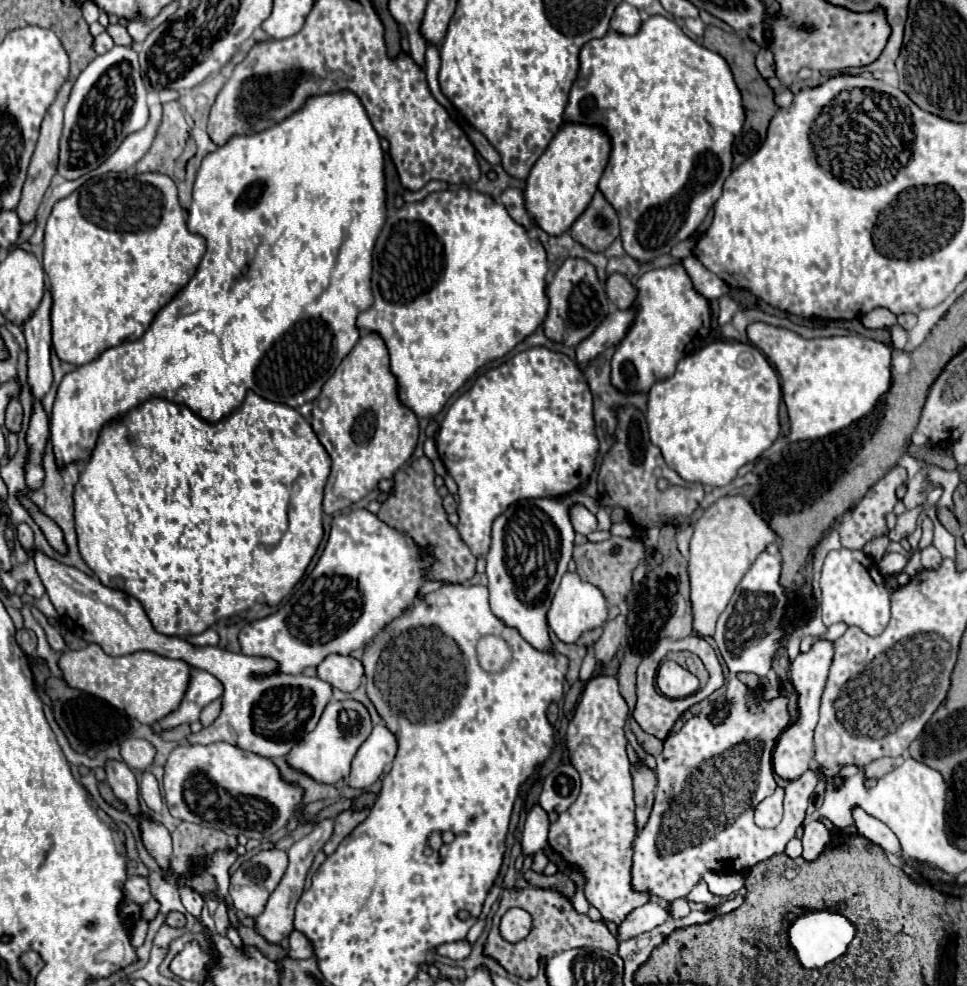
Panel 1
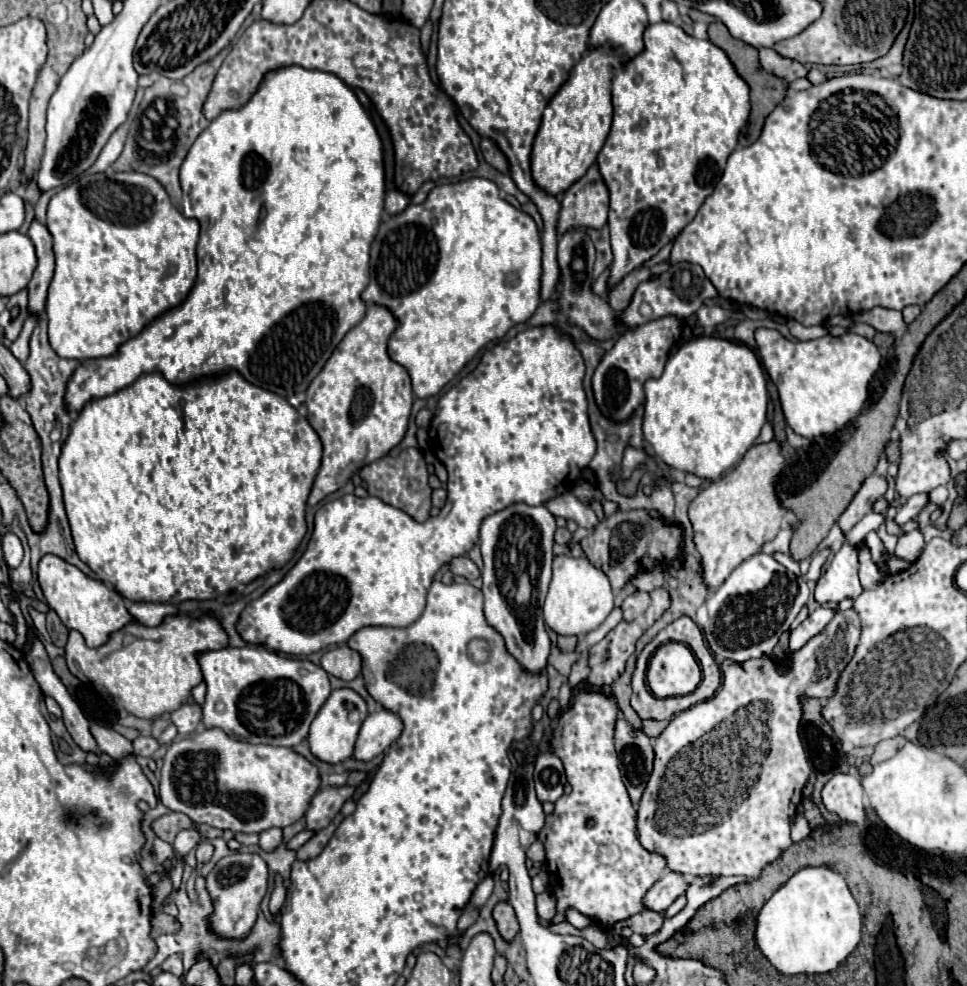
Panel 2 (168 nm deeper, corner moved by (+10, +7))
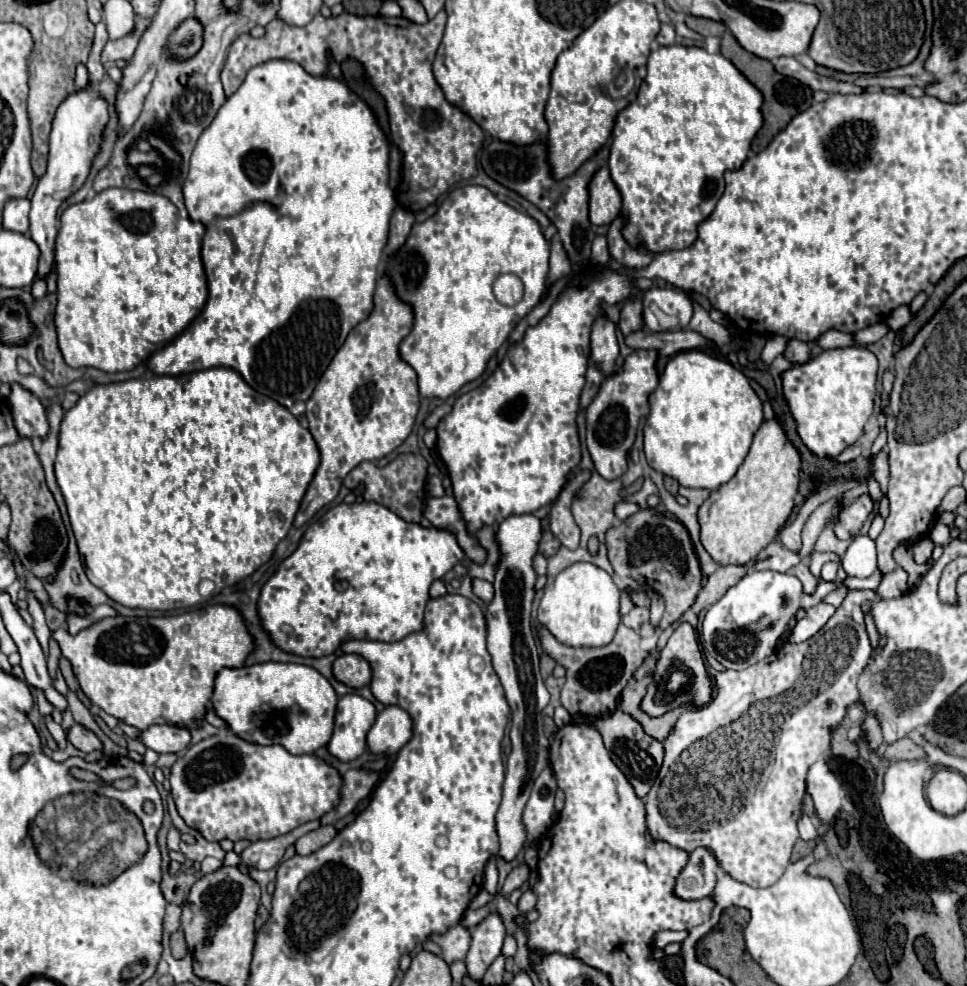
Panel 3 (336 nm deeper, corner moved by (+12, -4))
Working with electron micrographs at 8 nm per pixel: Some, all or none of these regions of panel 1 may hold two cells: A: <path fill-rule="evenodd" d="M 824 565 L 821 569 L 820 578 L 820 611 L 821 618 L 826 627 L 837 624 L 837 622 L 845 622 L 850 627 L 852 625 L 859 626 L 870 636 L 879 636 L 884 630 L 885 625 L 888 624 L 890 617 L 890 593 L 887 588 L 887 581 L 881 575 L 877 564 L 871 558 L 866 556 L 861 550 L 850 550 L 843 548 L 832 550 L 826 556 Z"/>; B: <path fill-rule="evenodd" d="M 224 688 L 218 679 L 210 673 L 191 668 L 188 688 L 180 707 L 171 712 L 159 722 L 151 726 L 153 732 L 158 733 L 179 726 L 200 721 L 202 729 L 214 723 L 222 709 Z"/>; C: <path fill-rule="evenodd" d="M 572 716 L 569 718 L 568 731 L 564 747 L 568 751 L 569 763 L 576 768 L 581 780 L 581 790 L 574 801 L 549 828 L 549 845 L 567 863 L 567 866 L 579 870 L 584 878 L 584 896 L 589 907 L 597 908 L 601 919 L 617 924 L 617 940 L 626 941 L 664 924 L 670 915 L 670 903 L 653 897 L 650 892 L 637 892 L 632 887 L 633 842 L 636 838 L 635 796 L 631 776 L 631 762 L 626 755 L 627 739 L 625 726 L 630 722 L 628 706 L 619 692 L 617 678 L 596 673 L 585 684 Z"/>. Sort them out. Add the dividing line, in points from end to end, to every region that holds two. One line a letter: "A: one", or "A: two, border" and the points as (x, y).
A: one
B: two, border (220, 699), (217, 698), (210, 701), (199, 713), (199, 719)
C: two, border (653, 897), (646, 903), (636, 907), (618, 925)

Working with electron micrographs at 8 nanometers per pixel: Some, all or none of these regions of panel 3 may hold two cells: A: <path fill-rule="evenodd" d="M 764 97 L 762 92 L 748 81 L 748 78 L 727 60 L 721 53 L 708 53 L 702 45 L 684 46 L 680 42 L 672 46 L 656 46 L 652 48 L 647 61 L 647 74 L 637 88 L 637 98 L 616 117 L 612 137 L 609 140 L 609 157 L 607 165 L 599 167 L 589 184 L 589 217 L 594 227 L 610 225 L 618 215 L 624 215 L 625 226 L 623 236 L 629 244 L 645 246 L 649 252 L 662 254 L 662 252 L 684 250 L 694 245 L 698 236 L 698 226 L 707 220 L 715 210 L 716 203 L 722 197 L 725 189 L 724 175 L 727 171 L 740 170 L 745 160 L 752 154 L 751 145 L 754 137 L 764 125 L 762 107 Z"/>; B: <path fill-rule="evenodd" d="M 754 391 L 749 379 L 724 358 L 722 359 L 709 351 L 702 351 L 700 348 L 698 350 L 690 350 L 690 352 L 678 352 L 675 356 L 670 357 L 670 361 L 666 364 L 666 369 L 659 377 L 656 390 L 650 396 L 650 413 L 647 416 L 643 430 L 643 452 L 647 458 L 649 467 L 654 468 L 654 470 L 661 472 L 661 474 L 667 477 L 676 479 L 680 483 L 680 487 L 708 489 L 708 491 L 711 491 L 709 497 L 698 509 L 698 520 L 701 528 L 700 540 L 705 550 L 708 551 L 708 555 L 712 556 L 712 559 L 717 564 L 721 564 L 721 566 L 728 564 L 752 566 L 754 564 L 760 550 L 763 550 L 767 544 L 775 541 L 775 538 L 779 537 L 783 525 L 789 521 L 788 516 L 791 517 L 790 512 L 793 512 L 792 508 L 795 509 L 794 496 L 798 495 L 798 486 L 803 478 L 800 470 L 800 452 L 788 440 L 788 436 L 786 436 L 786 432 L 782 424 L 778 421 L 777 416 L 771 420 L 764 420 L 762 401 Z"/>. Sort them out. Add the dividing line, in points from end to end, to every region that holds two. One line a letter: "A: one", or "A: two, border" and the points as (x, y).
A: two, border (607, 165), (612, 182), (619, 191), (622, 201), (622, 213)
B: two, border (763, 419), (735, 474), (727, 482), (711, 491)

